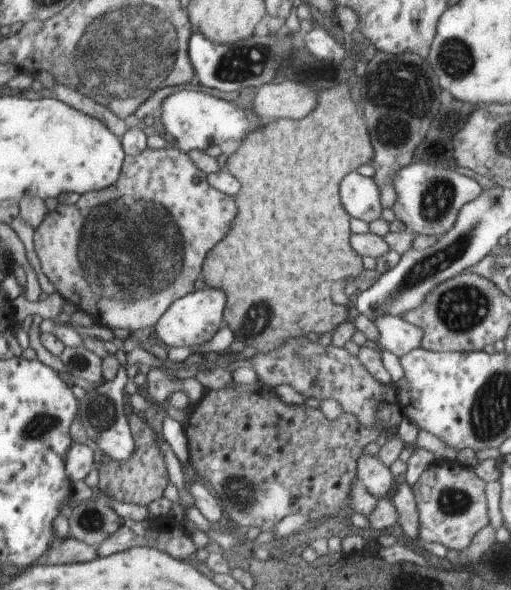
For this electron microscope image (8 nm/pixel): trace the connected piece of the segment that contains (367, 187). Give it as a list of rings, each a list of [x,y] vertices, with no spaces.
[[[357,171],[348,173],[342,180],[340,198],[346,212],[364,222],[372,222],[382,214],[380,187],[372,177],[365,177]]]

